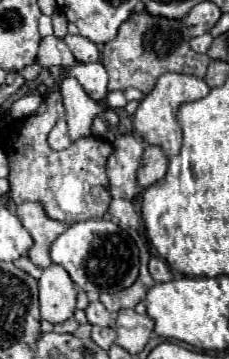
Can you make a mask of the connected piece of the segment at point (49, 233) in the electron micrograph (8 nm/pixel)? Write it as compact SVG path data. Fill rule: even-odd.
M25 201L17 205L17 217L33 237L33 245L27 251L27 257L31 259L31 263L35 263L41 269L49 267L53 263L49 257L49 247L69 225L49 219L41 203L37 201Z

